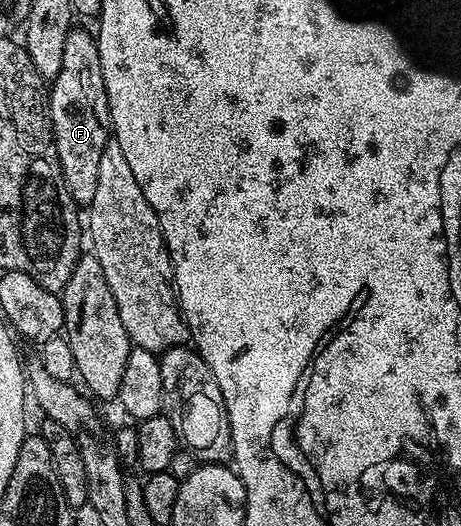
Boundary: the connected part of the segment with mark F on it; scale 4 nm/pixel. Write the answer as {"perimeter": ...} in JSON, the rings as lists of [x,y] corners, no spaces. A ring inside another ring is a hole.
{"perimeter":[[[73,28],[67,33],[61,70],[52,79],[48,93],[48,110],[54,129],[55,146],[71,198],[81,206],[88,205],[97,190],[101,153],[111,136],[108,96],[104,90],[100,50],[96,37]]]}

